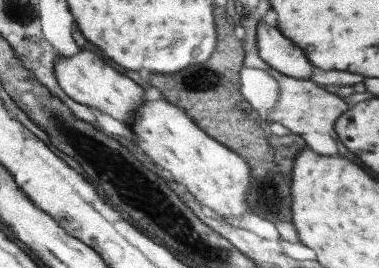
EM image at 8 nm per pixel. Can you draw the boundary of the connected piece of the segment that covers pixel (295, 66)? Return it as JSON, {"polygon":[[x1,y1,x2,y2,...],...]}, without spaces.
{"polygon":[[259,21,256,38,261,59,272,69,295,79,311,79,314,65,305,52,285,37,278,28,267,25,265,21]]}

